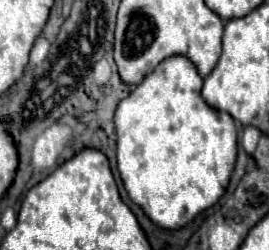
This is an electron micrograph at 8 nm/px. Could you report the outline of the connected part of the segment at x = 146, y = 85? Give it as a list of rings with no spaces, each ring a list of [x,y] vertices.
[[[168,57],[162,61],[126,99],[120,101],[116,123],[118,171],[128,197],[160,229],[176,231],[196,219],[198,213],[212,207],[226,191],[236,163],[236,127],[228,113],[220,113],[200,97],[202,77],[186,57]]]

